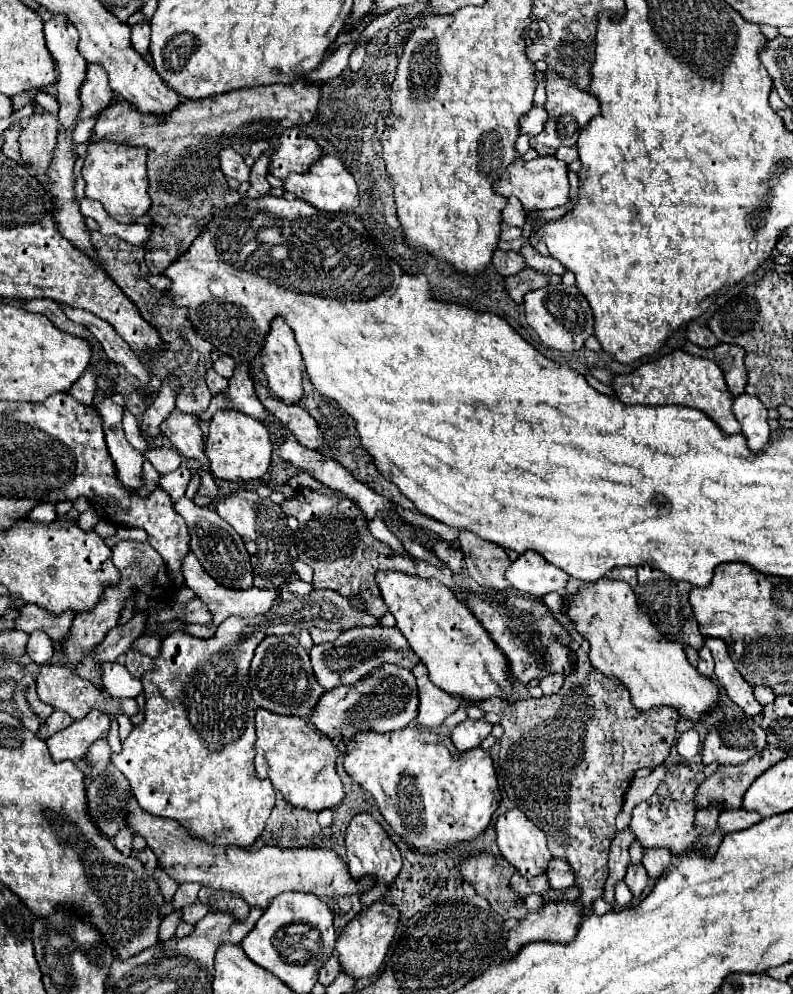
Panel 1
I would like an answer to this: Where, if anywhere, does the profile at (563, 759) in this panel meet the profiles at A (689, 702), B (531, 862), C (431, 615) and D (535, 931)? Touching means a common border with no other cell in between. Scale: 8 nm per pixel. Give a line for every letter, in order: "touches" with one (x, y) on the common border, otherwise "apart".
A: touches (626, 688)
B: touches (537, 827)
C: touches (490, 697)
D: touches (581, 907)

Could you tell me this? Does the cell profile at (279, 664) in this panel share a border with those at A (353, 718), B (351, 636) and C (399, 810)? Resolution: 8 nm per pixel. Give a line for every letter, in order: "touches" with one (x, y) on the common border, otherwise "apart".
A: touches (316, 704)
B: touches (314, 673)
C: apart

